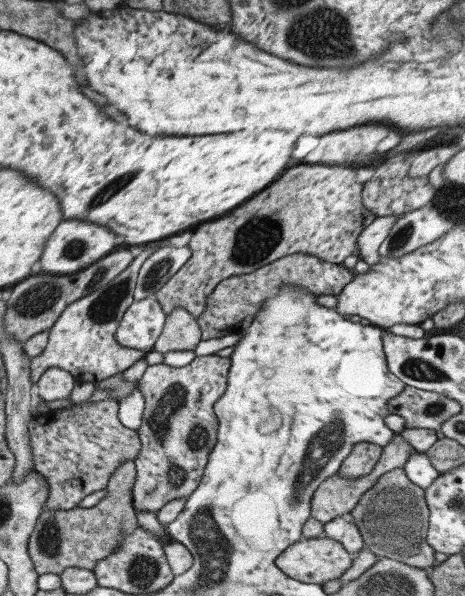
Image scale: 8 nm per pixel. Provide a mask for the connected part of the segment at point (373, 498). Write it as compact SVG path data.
M395 468L381 475L362 496L348 517L359 528L365 546L373 554L418 569L430 570L434 567L435 551L426 542L429 511L421 505L424 491L408 479L404 468Z

